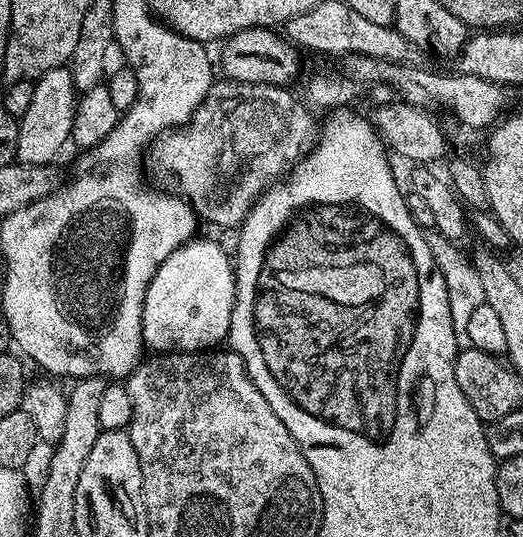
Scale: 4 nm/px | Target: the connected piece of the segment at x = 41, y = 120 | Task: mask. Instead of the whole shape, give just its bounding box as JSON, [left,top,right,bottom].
[16,66,78,165]

